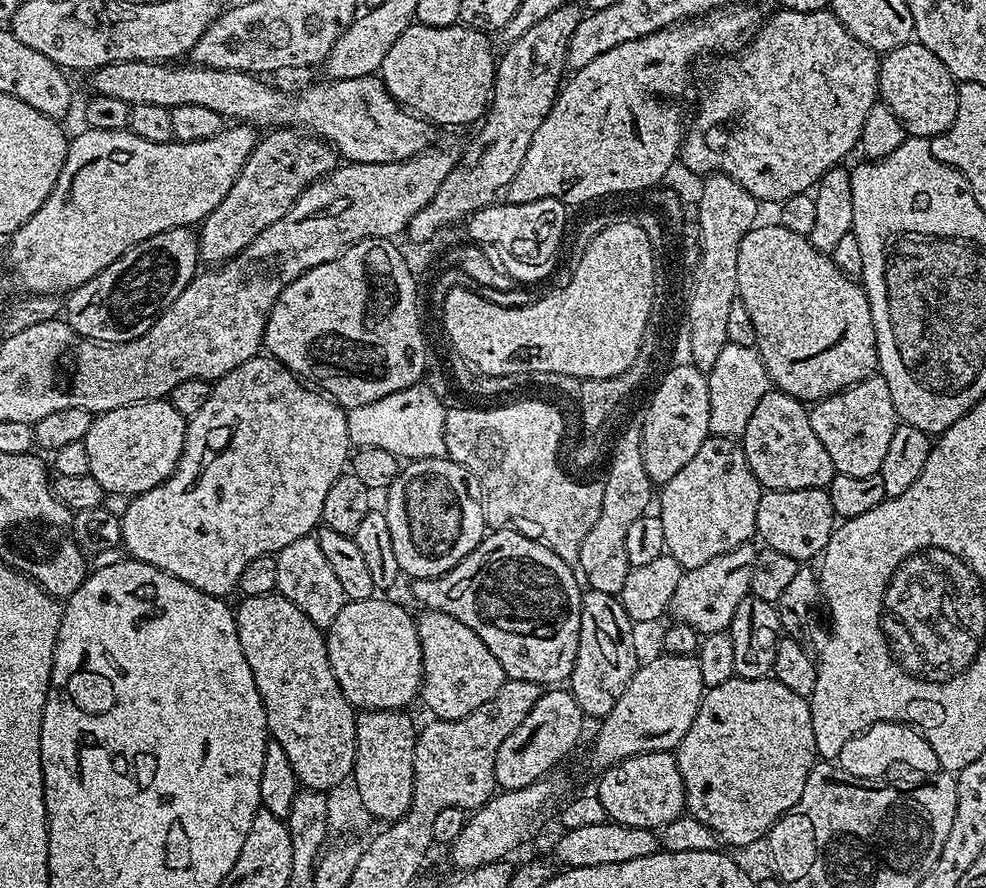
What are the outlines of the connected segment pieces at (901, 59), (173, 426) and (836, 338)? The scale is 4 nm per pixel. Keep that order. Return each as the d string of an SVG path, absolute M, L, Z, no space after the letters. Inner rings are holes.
M918 42L903 44L880 56L879 99L898 114L908 136L931 138L949 128L954 114L958 114L957 87L958 82L950 70Z
M167 398L143 400L137 404L118 406L109 412L93 415L90 430L86 430L83 442L90 457L88 475L95 478L105 493L123 498L141 496L146 490L154 490L178 466L186 442L188 420Z
M778 222L772 224L761 223L755 228L751 228L742 238L742 246L738 250L738 278L736 279L736 290L738 299L746 306L750 313L750 320L754 322L754 334L756 343L754 345L759 352L762 362L768 371L768 379L779 391L790 394L795 400L805 402L815 402L824 400L836 392L841 392L843 388L854 386L862 382L867 376L873 375L877 371L876 362L876 335L874 334L874 318L870 314L870 302L863 287L853 277L848 276L832 261L831 255L819 252L813 246L807 236L799 236L790 230L786 230Z

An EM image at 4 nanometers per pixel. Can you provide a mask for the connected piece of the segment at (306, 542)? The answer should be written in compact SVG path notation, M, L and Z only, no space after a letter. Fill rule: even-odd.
M315 535L303 536L298 538L298 542L290 542L280 552L275 553L278 562L278 582L276 583L276 592L285 596L310 622L314 622L322 630L328 629L338 618L338 610L346 602L344 591L334 570L330 567L330 562L322 554L322 546L318 546Z

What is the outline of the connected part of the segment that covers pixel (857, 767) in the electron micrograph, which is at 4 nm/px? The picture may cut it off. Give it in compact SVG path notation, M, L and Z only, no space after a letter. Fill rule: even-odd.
M876 723L866 731L846 742L836 759L837 765L844 772L860 780L881 779L894 764L907 766L908 769L929 776L938 772L941 767L934 748L930 746L920 732L911 725L900 723Z

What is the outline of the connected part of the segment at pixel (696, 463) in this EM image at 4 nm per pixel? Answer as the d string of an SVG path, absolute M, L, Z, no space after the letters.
M709 435L698 454L659 489L658 515L666 534L667 555L687 570L749 543L756 536L761 491L743 447L735 439Z

